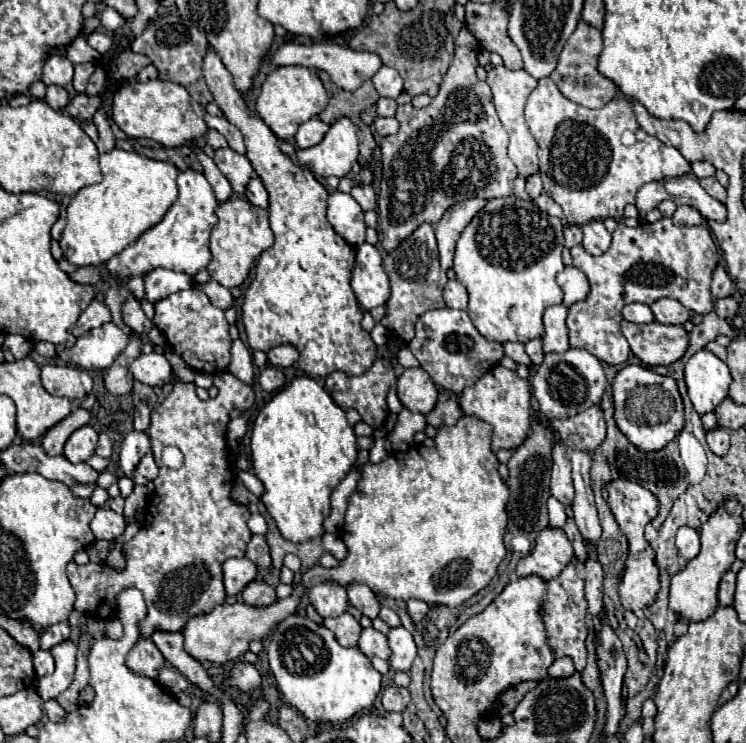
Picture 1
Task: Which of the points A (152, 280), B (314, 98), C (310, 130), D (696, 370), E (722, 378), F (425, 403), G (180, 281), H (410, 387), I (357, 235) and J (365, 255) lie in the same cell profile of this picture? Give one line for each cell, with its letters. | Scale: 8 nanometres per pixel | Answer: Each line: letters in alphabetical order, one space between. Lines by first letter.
A G
B
C
D E
F H
I
J

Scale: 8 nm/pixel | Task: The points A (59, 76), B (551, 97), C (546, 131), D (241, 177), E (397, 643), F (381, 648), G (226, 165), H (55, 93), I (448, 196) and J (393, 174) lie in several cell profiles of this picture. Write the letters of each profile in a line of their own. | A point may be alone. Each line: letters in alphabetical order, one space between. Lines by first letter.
A
B C
D G
E
F
H
I J

